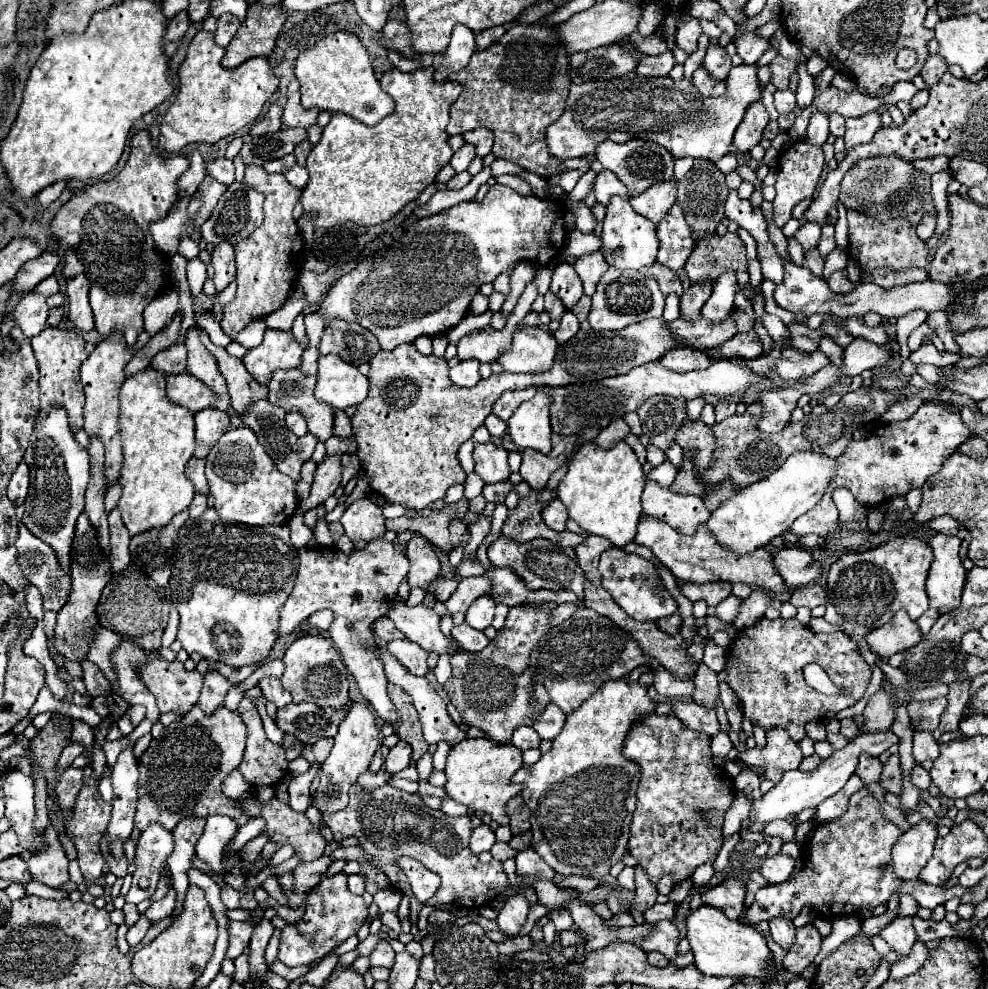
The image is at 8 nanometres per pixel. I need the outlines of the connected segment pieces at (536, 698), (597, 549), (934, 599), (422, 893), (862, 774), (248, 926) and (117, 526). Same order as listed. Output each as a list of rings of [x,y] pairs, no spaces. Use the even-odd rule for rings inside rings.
[[[514,605],[508,611],[504,627],[496,635],[496,639],[490,641],[488,647],[484,647],[480,653],[468,653],[464,649],[458,649],[450,659],[452,677],[444,685],[450,703],[462,715],[462,723],[482,729],[486,737],[494,743],[506,745],[512,739],[514,729],[518,729],[520,725],[532,727],[546,709],[546,705],[550,703],[548,691],[542,685],[532,683],[530,667],[532,649],[536,647],[538,639],[542,639],[550,631],[548,625],[550,613],[552,613],[550,607]]]
[[[588,535],[578,547],[576,547],[576,555],[578,555],[578,561],[580,561],[580,567],[584,569],[586,577],[592,581],[592,583],[600,583],[600,571],[598,571],[598,559],[600,555],[610,549],[612,543],[604,537],[598,537],[598,535]]]
[[[932,533],[926,543],[934,549],[934,561],[928,573],[926,591],[930,607],[954,609],[960,603],[966,571],[960,563],[960,539],[944,533]]]
[[[400,857],[400,861],[396,861],[396,863],[408,875],[408,881],[412,885],[414,897],[420,903],[426,903],[436,893],[436,889],[440,887],[440,877],[436,873],[432,873],[430,869],[426,869],[420,861],[408,859],[408,857]]]
[[[862,753],[860,761],[858,761],[858,767],[856,767],[856,775],[864,783],[872,783],[872,781],[878,781],[880,773],[882,773],[882,763],[878,759],[874,759],[872,755]]]
[[[230,921],[228,933],[230,933],[230,947],[226,957],[236,959],[238,955],[244,953],[244,949],[248,947],[248,941],[252,937],[252,929],[256,923],[240,923],[240,921]]]
[[[114,507],[108,513],[108,523],[110,523],[110,563],[112,563],[112,571],[118,573],[130,563],[130,555],[128,555],[130,533],[122,523],[118,507]]]

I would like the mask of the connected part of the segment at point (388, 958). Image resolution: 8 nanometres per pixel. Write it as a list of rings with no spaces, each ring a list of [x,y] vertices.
[[[382,941],[382,943],[378,943],[376,949],[370,953],[370,963],[372,963],[372,967],[380,965],[380,967],[388,967],[388,969],[390,969],[394,957],[396,957],[396,953],[394,953],[394,949],[390,947],[390,943],[388,943],[388,941]]]

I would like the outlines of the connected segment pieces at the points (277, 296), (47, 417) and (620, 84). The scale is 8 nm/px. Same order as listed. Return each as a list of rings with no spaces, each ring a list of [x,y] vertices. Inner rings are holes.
[[[248,165],[244,173],[244,183],[266,195],[264,201],[264,223],[244,241],[236,245],[236,281],[238,291],[234,301],[224,305],[220,327],[230,337],[242,331],[252,319],[268,317],[272,311],[280,309],[290,297],[296,283],[296,267],[302,255],[302,235],[292,217],[292,209],[300,199],[302,191],[286,181],[282,173],[266,173],[258,165]]]
[[[52,405],[48,413],[38,413],[30,445],[24,453],[30,465],[30,491],[26,497],[24,525],[44,543],[52,545],[64,569],[70,569],[70,545],[78,515],[84,511],[84,491],[90,481],[88,451],[80,447],[68,427],[68,417],[62,405]]]
[[[756,65],[732,67],[726,79],[726,93],[710,99],[700,97],[698,89],[686,79],[676,83],[670,77],[654,79],[628,73],[610,81],[572,85],[562,117],[546,129],[546,143],[550,154],[562,161],[582,157],[584,153],[592,155],[596,145],[600,145],[604,139],[618,139],[620,143],[630,139],[648,139],[666,147],[674,159],[694,157],[716,163],[730,151],[732,135],[740,125],[746,107],[758,99],[760,83],[756,79]],[[630,93],[636,97],[636,101],[624,99],[624,95]],[[638,93],[646,93],[646,97],[638,101]],[[582,95],[594,97],[584,101],[586,111],[582,111]]]

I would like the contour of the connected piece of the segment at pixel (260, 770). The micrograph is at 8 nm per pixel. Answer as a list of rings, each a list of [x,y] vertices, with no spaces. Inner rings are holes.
[[[248,697],[240,701],[238,713],[242,715],[242,721],[248,729],[246,753],[238,771],[254,789],[262,789],[268,785],[276,787],[288,775],[288,759],[284,757],[284,747],[268,741],[262,719]]]

